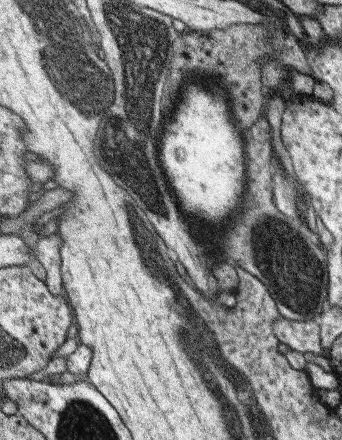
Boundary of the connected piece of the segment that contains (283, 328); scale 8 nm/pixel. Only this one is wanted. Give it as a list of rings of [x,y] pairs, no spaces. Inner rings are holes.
[[[281,317],[272,323],[272,330],[278,341],[287,344],[292,350],[302,353],[325,354],[316,318],[313,320],[296,321]]]

